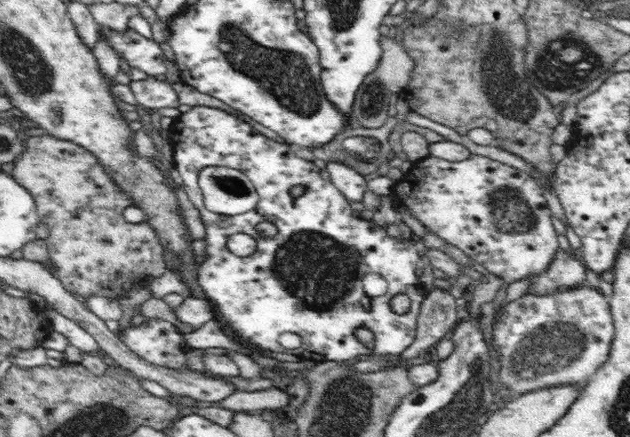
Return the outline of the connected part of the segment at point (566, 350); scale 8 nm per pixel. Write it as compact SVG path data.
M585 283L582 287L555 292L549 295L534 295L526 292L505 305L505 315L493 323L492 345L498 352L498 388L506 386L519 396L549 386L581 384L583 387L593 374L608 360L610 344L614 338L614 323L607 297L600 290Z

